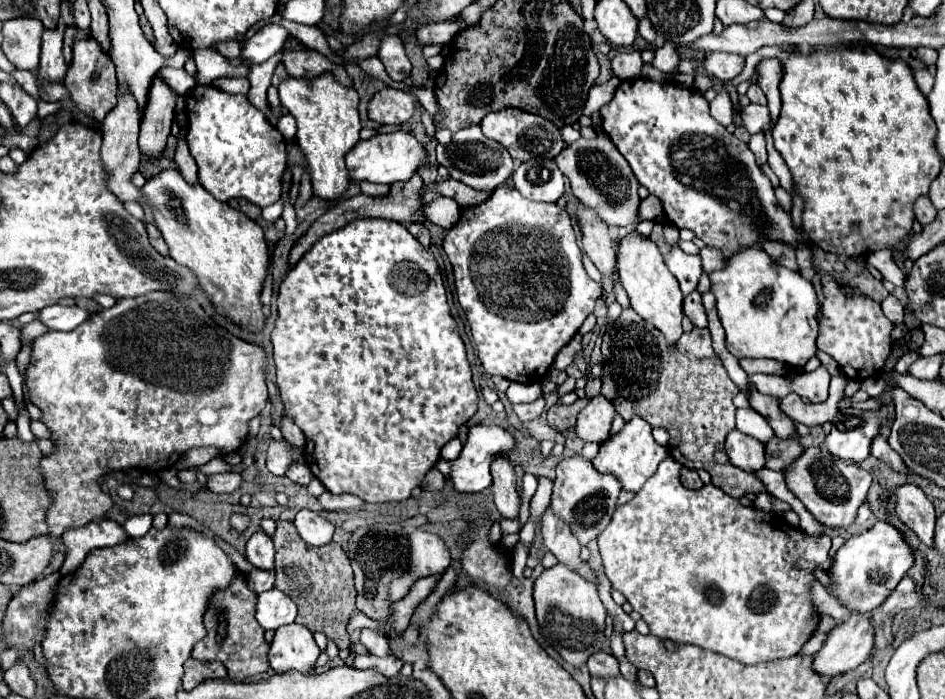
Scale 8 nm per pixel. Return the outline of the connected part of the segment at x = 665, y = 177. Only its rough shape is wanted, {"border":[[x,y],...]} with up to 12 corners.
{"border":[[624,80],[602,130],[666,220],[810,244],[696,90]]}

